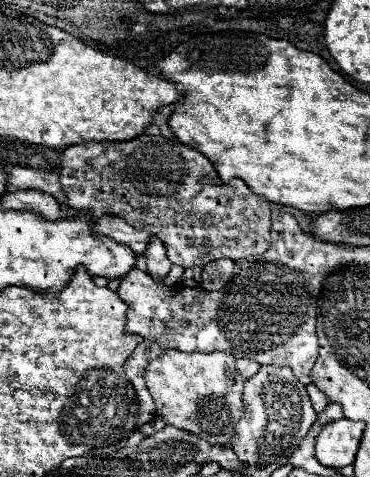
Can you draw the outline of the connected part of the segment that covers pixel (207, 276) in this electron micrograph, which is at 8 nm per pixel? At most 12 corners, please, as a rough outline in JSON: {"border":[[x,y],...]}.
{"border":[[232,259],[202,267],[202,287],[220,289],[232,273]]}

